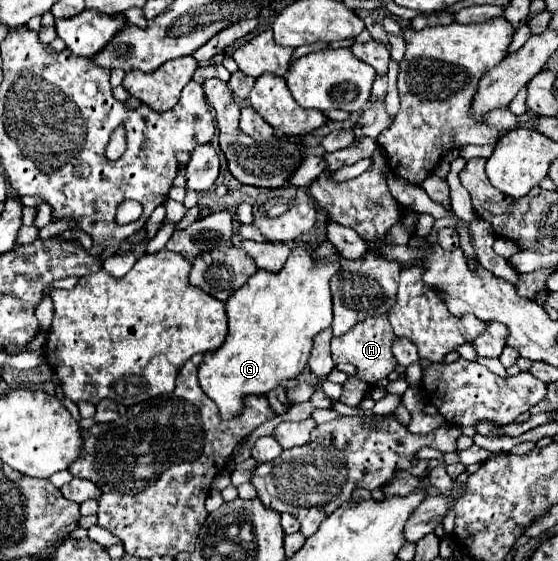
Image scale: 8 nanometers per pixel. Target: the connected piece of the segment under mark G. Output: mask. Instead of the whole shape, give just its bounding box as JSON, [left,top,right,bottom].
[198,245,338,421]

